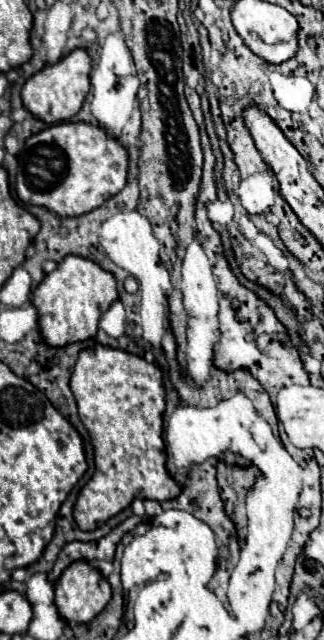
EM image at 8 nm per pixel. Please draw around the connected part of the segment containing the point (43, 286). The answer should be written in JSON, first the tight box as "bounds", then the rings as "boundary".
{"bounds":[33,256,119,346],"boundary":[[[67,256],[57,270],[45,274],[43,282],[33,292],[33,306],[39,312],[41,336],[49,346],[65,346],[83,342],[95,336],[99,316],[119,298],[117,280],[97,262],[83,256]]]}

